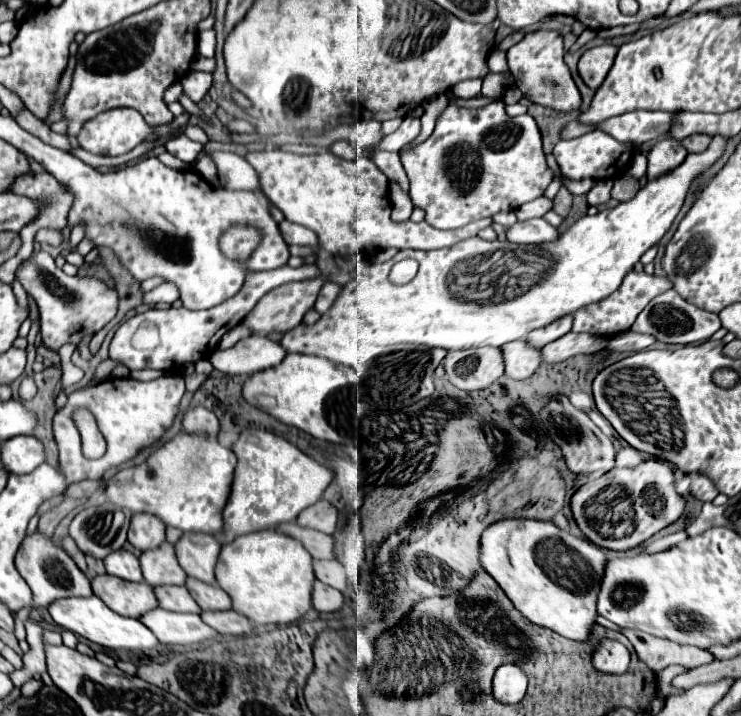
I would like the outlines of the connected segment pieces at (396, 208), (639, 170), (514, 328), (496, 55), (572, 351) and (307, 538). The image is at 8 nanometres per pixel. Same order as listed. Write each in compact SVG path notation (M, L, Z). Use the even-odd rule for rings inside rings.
M389 181L389 201L391 201L391 217L393 221L405 221L409 219L413 211L413 203L409 199L409 193L401 189L397 181Z
M635 155L629 163L628 174L635 179L641 179L645 175L645 169L647 169L647 157L645 155Z
M713 137L705 153L687 155L677 169L649 181L631 201L599 211L597 215L581 217L551 243L513 245L509 241L483 241L481 237L471 237L453 247L435 251L401 249L391 261L361 269L315 325L307 327L301 323L299 329L287 331L279 343L289 353L317 355L353 367L357 357L365 357L365 351L361 349L367 343L413 343L453 351L485 345L501 347L525 339L529 331L541 329L559 317L573 315L577 309L599 303L615 293L641 255L667 233L685 201L691 181L713 165L723 149L725 139ZM407 257L417 259L419 263L415 279L407 285L389 283L387 275L391 267ZM459 261L463 261L463 269L467 269L463 273L483 275L483 303L461 301L451 295L445 279Z
M493 51L493 53L489 55L489 69L491 69L493 73L509 73L505 55L503 55L501 51Z
M567 333L559 341L541 349L545 363L561 363L579 353L597 353L607 347L607 337L593 337L589 333Z
M285 523L285 525L279 525L277 531L283 531L295 539L299 539L303 543L303 547L311 553L313 559L337 559L335 557L335 541L333 537L325 535L325 533L319 533L315 529L305 529L305 527L299 527L295 523Z

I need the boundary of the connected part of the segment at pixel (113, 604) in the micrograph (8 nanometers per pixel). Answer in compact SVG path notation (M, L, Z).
M99 575L91 579L93 593L111 607L115 613L139 619L143 613L159 607L155 591L145 581L141 583L127 583L123 579L111 575Z

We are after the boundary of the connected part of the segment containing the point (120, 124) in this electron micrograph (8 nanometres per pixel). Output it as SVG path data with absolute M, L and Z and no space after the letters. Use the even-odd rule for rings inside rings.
M109 109L89 119L77 135L79 145L95 155L125 155L153 135L153 127L135 109Z

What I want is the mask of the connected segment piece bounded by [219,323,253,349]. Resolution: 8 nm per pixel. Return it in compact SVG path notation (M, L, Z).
M241 323L241 325L233 327L231 331L227 331L227 333L223 335L223 339L219 341L219 349L229 349L231 345L239 343L243 337L249 337L249 335L253 335L253 331Z

